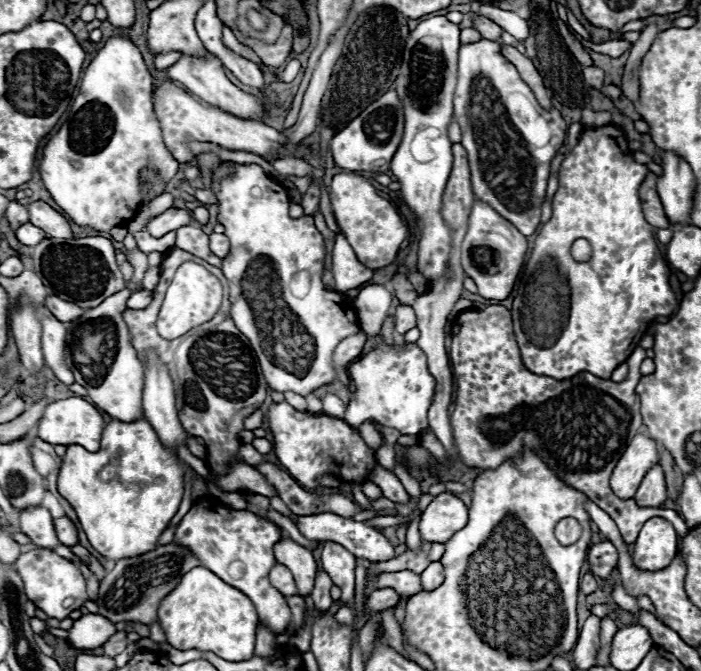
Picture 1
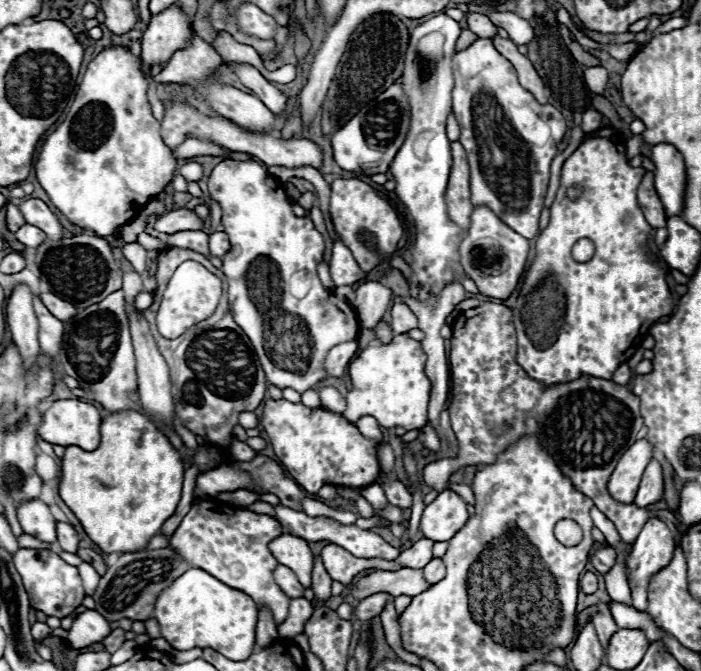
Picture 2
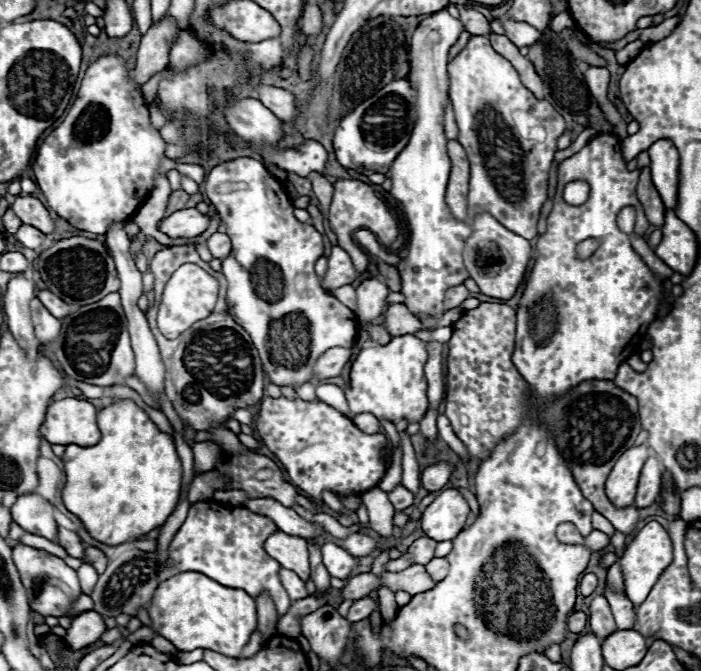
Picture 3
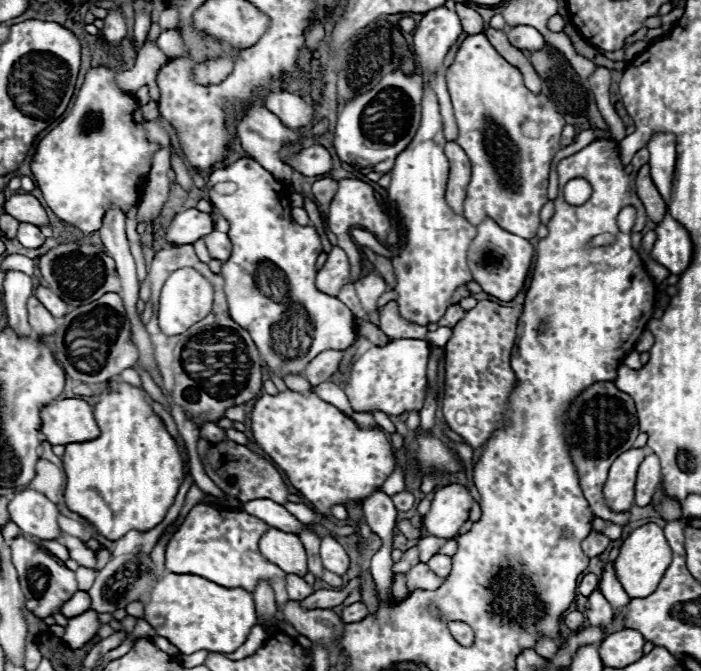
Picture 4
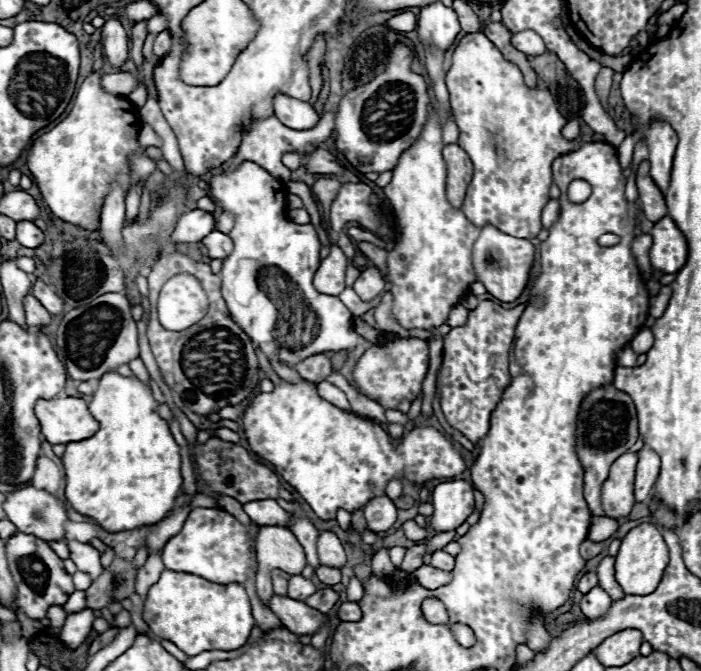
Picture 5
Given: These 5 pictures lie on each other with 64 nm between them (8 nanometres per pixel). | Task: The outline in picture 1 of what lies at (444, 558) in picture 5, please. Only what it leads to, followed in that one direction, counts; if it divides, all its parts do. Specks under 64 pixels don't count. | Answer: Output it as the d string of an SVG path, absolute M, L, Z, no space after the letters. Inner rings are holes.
M432 562L432 564L420 574L420 578L422 578L422 590L424 590L424 592L430 592L430 590L438 588L438 586L444 582L444 568L442 568L442 564L440 564L440 562Z

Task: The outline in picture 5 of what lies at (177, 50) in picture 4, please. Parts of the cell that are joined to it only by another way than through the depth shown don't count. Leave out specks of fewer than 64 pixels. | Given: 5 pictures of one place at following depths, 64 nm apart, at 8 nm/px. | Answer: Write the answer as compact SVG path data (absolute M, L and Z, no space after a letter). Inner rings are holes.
M164 30L154 40L154 54L166 56L170 50L172 50L172 34L170 34L170 30Z

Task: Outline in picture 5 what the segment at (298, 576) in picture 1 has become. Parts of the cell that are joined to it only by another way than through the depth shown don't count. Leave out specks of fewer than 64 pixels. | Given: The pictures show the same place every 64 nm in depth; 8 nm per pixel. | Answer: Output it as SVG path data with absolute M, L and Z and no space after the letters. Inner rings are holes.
M262 526L256 536L256 558L258 558L258 574L256 574L256 594L264 606L270 604L272 582L270 570L280 568L288 574L302 574L306 566L306 556L296 540L296 536L288 528Z

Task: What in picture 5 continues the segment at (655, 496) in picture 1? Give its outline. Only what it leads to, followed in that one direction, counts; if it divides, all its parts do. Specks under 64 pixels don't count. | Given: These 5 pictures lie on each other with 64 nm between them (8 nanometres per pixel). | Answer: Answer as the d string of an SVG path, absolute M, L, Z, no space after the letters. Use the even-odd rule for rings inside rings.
M642 448L640 460L636 466L636 502L648 500L658 480L658 474L660 474L660 458L652 450Z

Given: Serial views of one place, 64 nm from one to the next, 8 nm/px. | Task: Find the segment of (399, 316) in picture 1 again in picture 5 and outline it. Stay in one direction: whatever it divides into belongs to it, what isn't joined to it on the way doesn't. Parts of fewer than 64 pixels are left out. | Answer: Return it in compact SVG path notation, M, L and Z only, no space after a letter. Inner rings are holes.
M386 292L382 302L374 308L374 318L376 318L376 328L386 332L386 334L396 334L400 338L422 338L422 340L428 340L430 338L430 332L428 330L420 330L420 328L414 328L414 330L406 330L402 328L396 318L392 316L392 296Z

